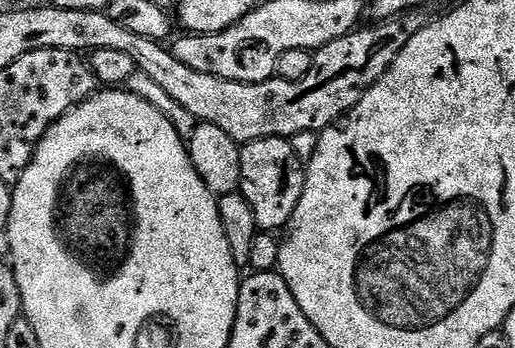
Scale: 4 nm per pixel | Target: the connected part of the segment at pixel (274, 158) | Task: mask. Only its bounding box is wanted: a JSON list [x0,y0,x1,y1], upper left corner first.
[240,138,305,232]

